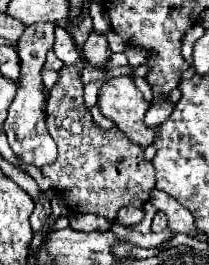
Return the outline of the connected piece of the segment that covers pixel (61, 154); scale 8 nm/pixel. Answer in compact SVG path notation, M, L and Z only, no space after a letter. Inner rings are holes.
M84 64L64 66L58 74L58 82L50 90L46 106L46 128L58 144L58 160L52 166L42 168L54 184L54 190L64 198L74 214L98 214L108 220L116 220L122 206L144 208L150 202L154 188L154 166L144 158L144 148L132 144L126 134L116 126L102 130L94 124L88 106L84 104L84 84L80 74Z

